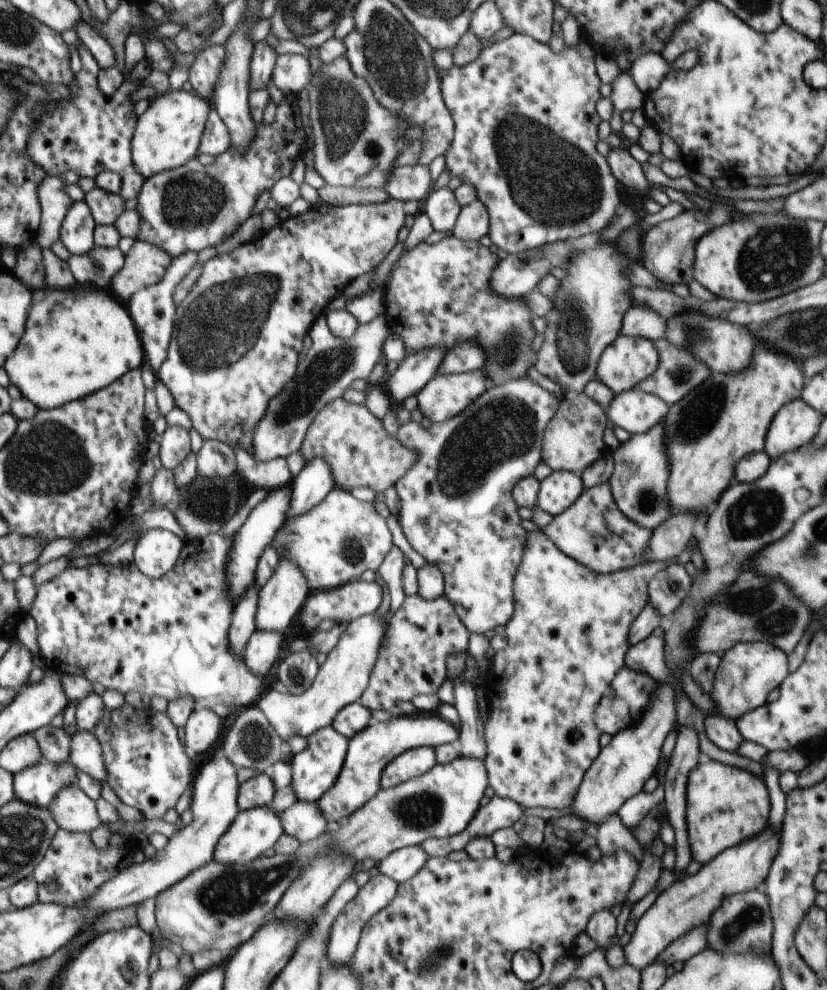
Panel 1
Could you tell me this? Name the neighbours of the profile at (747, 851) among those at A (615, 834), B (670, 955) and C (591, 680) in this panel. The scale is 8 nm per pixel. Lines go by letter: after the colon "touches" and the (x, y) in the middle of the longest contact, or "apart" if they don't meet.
A: apart
B: touches (679, 937)
C: apart

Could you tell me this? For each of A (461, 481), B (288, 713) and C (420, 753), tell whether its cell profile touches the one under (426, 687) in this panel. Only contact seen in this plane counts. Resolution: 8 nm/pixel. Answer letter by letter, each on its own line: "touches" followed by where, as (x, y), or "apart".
A: touches (456, 613)
B: touches (376, 660)
C: apart

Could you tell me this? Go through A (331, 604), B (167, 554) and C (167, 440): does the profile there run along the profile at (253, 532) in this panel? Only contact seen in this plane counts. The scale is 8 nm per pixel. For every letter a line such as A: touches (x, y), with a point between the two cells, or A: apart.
A: apart
B: apart
C: apart

